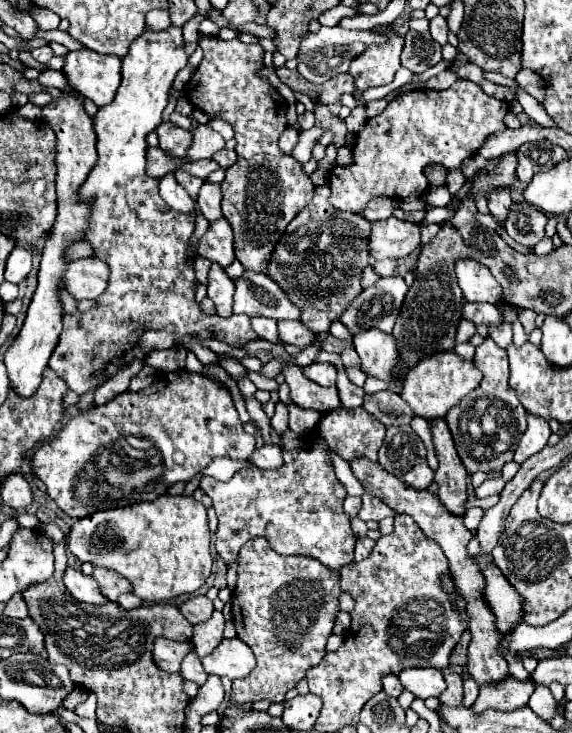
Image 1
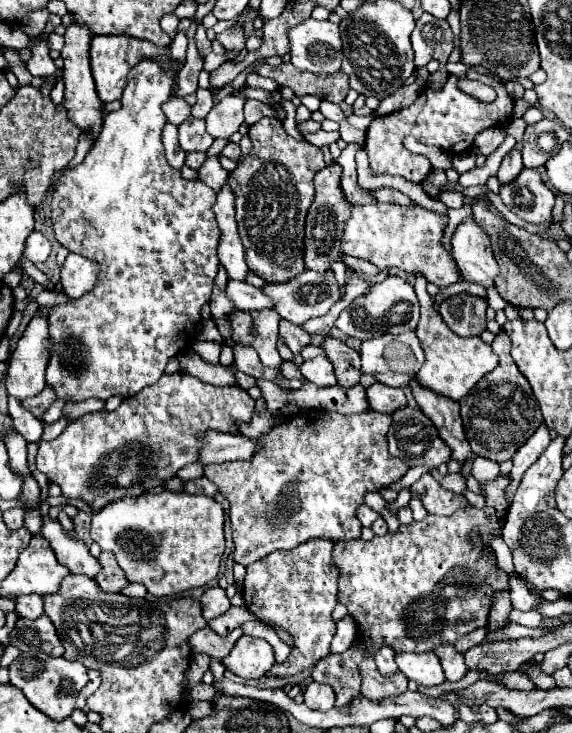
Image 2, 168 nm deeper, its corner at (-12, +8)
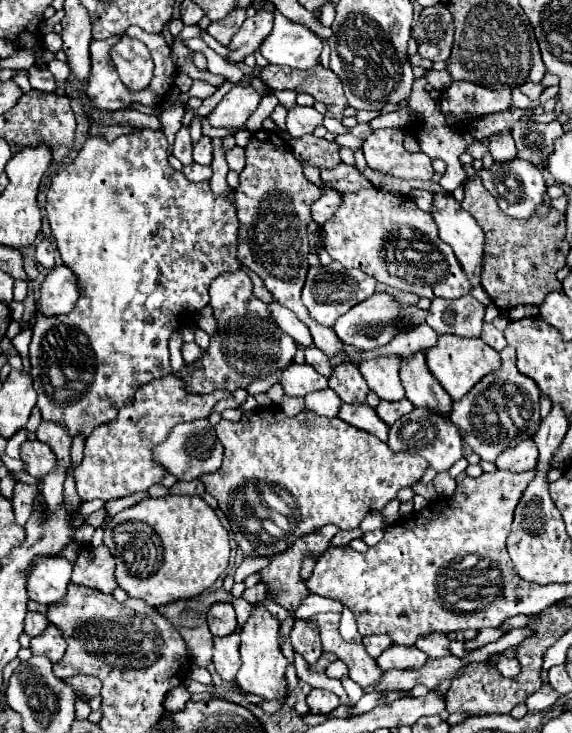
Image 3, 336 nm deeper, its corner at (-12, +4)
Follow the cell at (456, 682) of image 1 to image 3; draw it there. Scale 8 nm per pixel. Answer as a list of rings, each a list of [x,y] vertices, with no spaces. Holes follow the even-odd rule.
[[[432,633],[424,639],[420,639],[416,643],[416,647],[424,653],[428,653],[428,657],[432,659],[440,659],[440,657],[448,657],[450,655],[450,641],[446,635],[442,633]]]

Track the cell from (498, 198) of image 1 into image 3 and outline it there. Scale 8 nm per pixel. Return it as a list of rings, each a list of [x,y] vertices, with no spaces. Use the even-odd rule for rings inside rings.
[[[506,131],[506,133],[490,137],[490,153],[492,153],[496,163],[508,163],[508,161],[516,159],[518,153],[516,153],[512,135]]]

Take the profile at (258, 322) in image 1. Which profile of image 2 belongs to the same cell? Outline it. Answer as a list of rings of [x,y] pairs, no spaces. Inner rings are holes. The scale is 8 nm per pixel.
[[[284,321],[280,323],[280,335],[286,339],[286,345],[292,349],[294,355],[298,355],[302,351],[302,347],[310,345],[310,335],[306,331],[302,331],[298,325]]]

